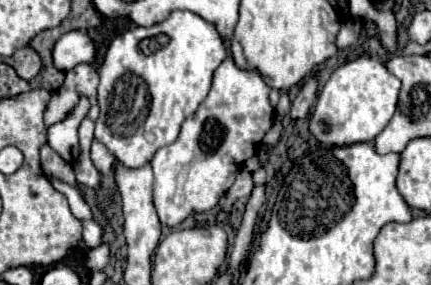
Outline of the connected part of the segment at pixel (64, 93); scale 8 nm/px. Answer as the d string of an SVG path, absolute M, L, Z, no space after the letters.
M81 63L67 71L65 83L59 91L53 93L51 103L45 113L45 125L51 127L59 121L63 121L79 103L81 97L95 99L97 97L97 85L99 85L99 75L93 65Z

